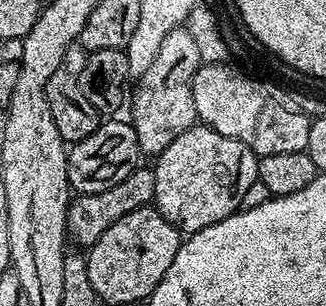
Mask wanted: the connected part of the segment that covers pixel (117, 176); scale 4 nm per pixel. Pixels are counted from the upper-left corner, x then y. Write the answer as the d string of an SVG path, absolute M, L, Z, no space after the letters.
M113 117L103 121L91 133L91 137L83 137L83 141L72 144L67 154L67 177L69 186L77 195L94 195L111 189L111 185L119 185L119 181L126 179L139 166L142 158L139 149L139 137L135 137L132 122L125 123L121 117Z

